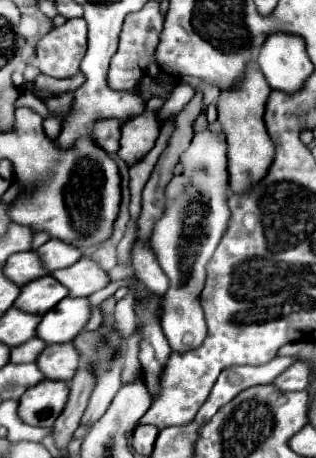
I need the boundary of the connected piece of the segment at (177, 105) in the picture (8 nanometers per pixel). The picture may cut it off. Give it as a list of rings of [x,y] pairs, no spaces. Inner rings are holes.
[[[177,85],[175,87],[175,93],[169,97],[169,101],[163,105],[163,113],[161,113],[161,119],[169,117],[171,113],[175,111],[181,111],[191,99],[195,97],[195,89],[191,85]],[[169,113],[169,115],[167,115]]]

